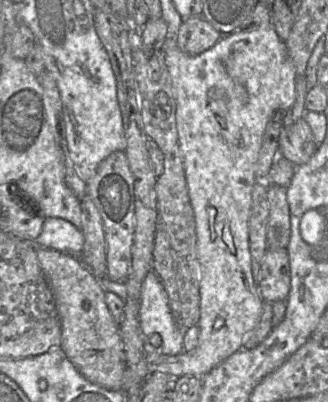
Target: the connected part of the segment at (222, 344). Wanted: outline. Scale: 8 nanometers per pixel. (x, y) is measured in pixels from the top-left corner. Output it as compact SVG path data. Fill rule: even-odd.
M273 26L222 35L214 46L196 56L183 52L177 45L176 37L167 37L161 51L175 93L178 140L196 224L200 333L198 345L190 353L174 356L151 353L147 354L146 361L152 372L159 371L177 378L202 378L243 348L244 336L258 325L261 318L263 299L252 276L249 247L252 190L257 182L255 167L268 122L276 112L288 111L295 102L297 74L285 41L279 38Z

